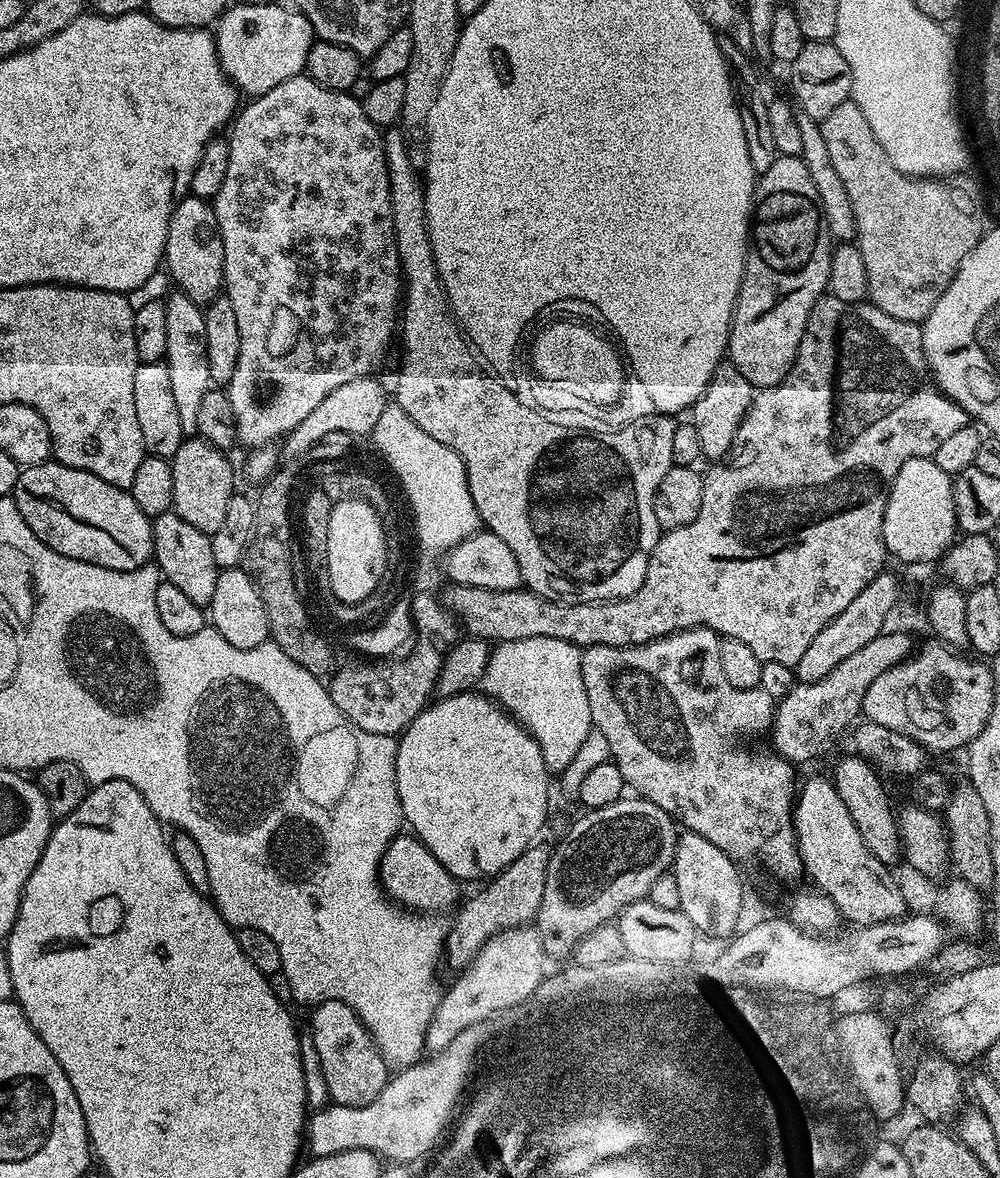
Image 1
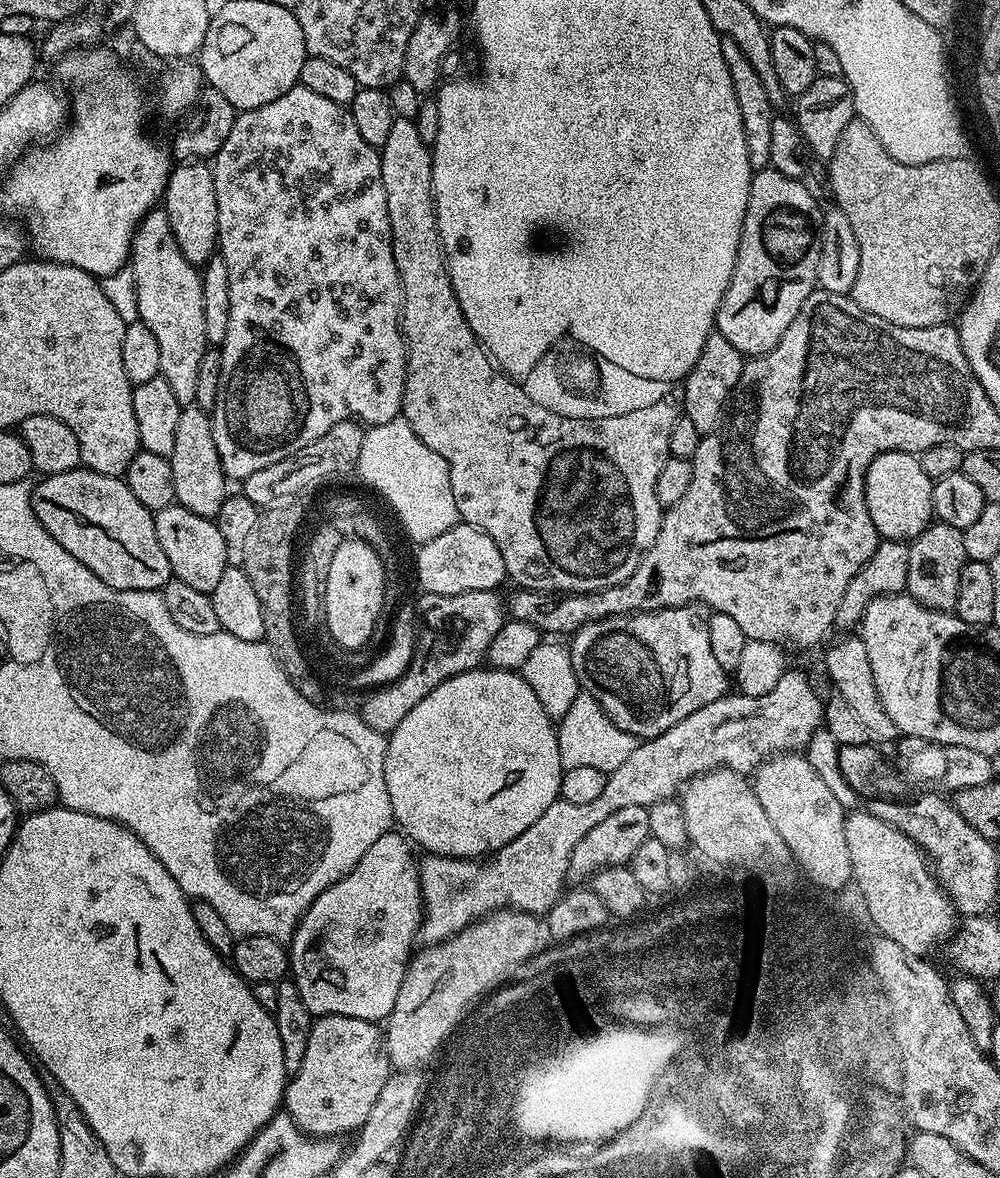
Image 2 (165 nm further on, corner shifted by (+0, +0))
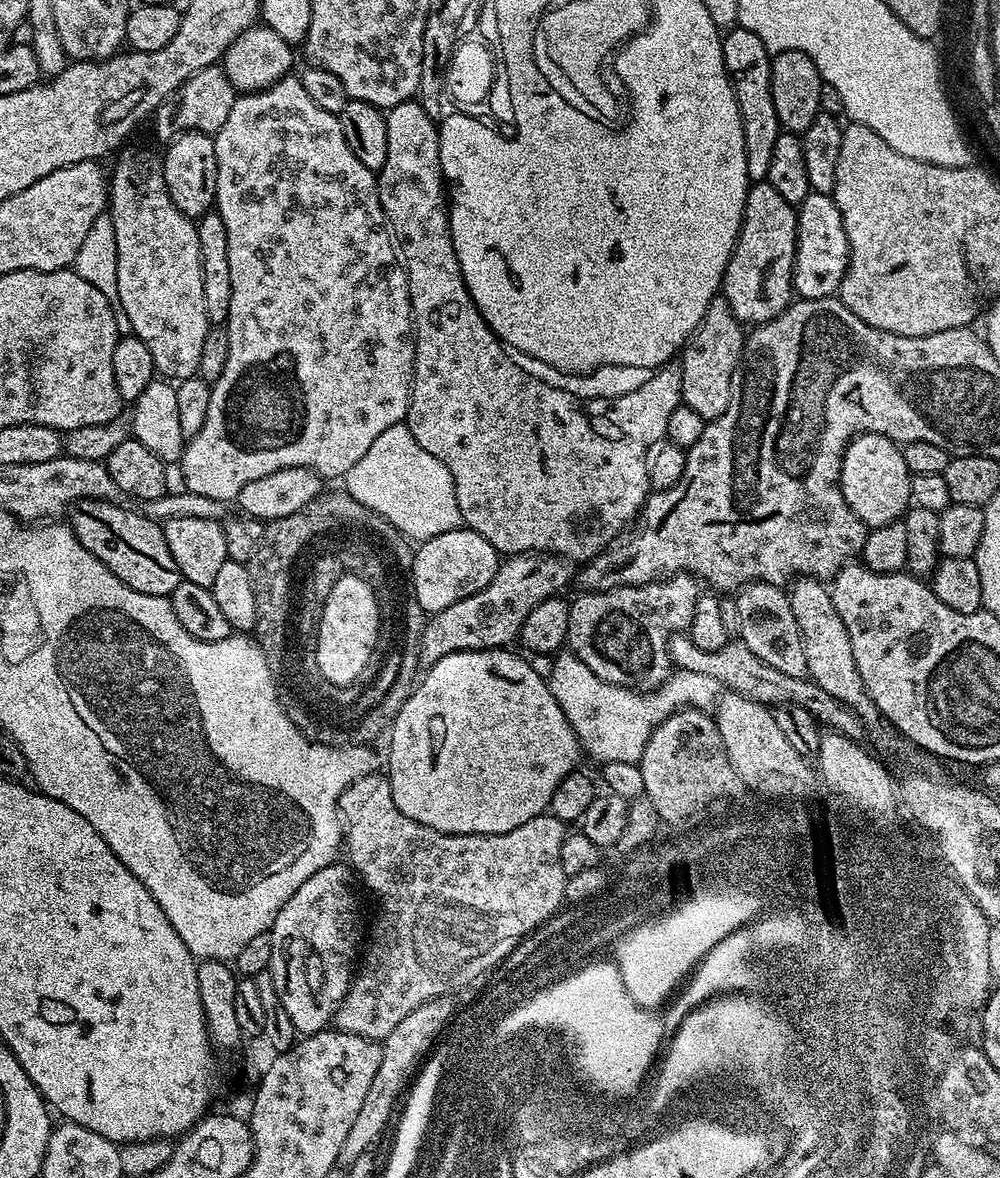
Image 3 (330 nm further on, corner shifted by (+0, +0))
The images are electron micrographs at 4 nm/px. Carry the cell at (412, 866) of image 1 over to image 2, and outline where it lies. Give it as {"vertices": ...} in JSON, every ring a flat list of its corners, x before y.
{"vertices":[[390,830,386,834,382,834,382,838,378,838,378,842,374,842,374,846,370,846,370,850,366,850,366,854,362,854,362,858,358,858,358,866,354,866,354,870,350,870,350,874,343,876,341,880,334,882,326,890,322,890,322,894,318,894,318,898,314,898,314,902,302,914,291,941,287,945,288,963,290,979,296,984,298,994,302,994,302,1002,306,1002,306,1010,311,1012,313,1017,345,1016,346,1018,384,1022,394,1010,394,1001,398,998,398,990,402,986,402,978,408,969,408,961,414,955,412,943,417,943,424,910,424,900,420,896,420,866,417,857,412,857,412,851,414,851,413,845,399,831]]}

